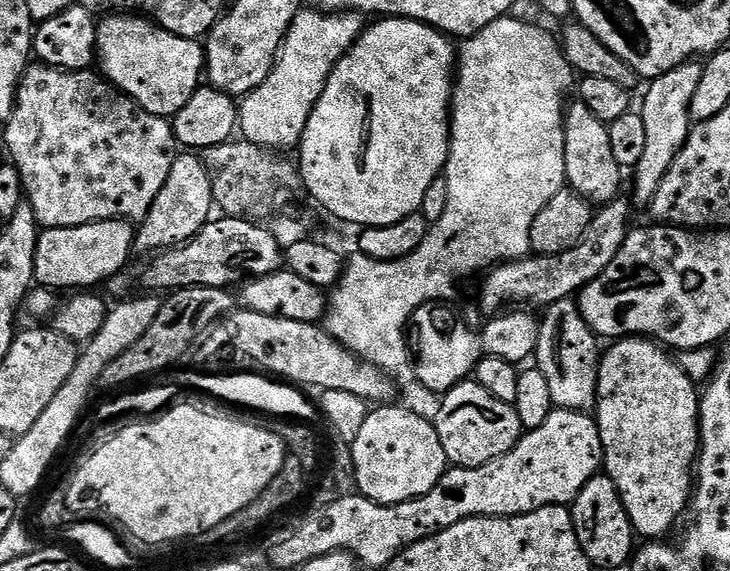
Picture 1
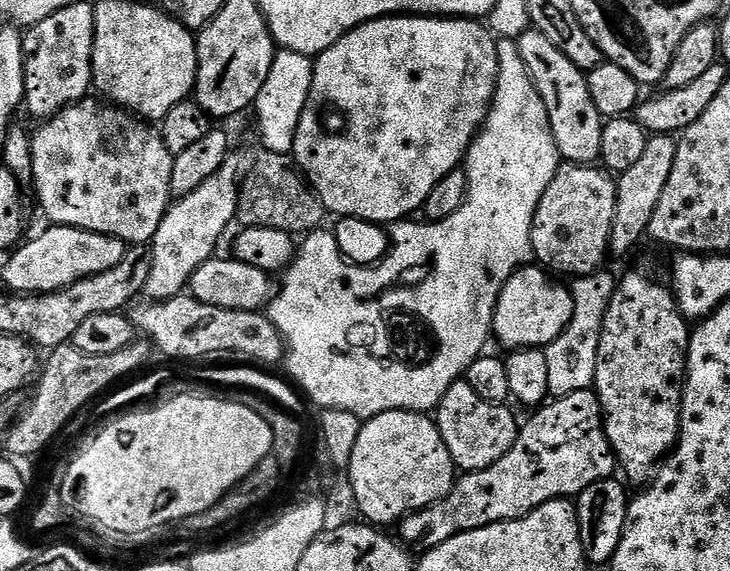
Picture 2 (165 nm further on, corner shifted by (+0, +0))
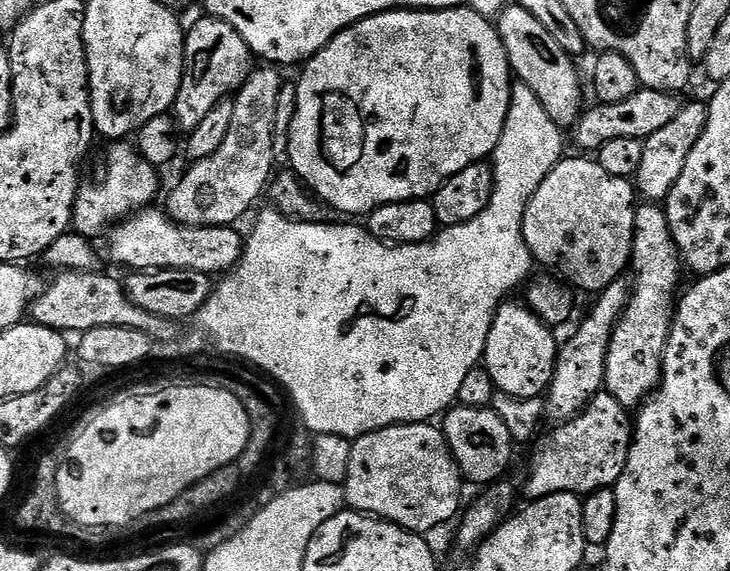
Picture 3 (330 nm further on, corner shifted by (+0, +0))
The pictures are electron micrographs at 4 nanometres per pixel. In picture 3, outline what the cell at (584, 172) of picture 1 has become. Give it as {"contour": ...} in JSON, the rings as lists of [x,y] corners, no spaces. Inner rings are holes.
{"contour":[[[509,3],[507,10],[498,17],[498,31],[504,49],[508,55],[508,66],[512,69],[515,79],[521,84],[530,86],[534,94],[538,94],[538,102],[546,106],[546,114],[561,130],[568,130],[575,125],[582,115],[580,99],[584,92],[580,89],[580,72],[576,69],[577,61],[554,42],[546,26],[530,14],[530,10],[522,10],[522,6]]]}

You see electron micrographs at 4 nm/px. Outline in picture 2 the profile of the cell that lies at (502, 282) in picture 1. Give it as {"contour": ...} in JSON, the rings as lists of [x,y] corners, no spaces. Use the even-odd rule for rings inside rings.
{"contour":[[[653,135],[646,142],[646,151],[638,157],[637,164],[630,170],[619,173],[616,180],[614,224],[608,239],[608,246],[613,257],[626,255],[640,239],[645,239],[650,218],[654,218],[654,210],[658,206],[658,198],[662,198],[662,190],[666,190],[670,170],[674,170],[677,143],[675,135]]]}

